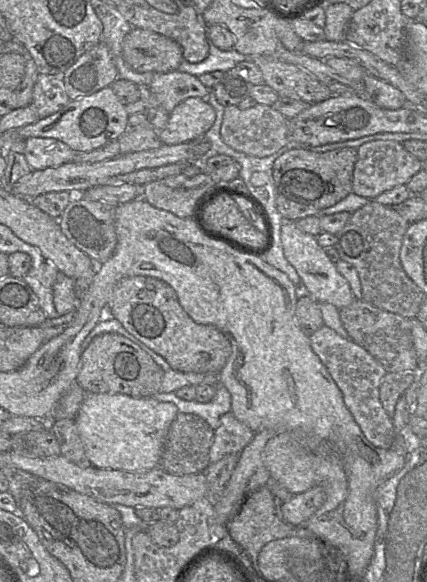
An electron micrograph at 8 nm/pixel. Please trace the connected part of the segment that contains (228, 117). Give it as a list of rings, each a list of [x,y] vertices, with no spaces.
[[[256,104],[245,110],[238,106],[224,107],[220,135],[232,149],[254,157],[268,157],[289,142],[289,120],[272,106]]]

